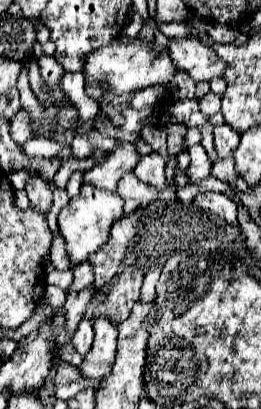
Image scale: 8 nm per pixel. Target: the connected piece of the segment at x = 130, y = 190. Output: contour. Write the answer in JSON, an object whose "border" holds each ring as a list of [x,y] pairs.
{"border":[[[128,172],[128,176],[122,176],[120,184],[118,184],[118,192],[122,196],[124,204],[124,214],[132,214],[134,210],[148,206],[156,200],[164,200],[164,202],[174,202],[176,200],[176,188],[174,186],[166,186],[162,192],[158,192],[156,188],[140,182],[132,172]]]}

